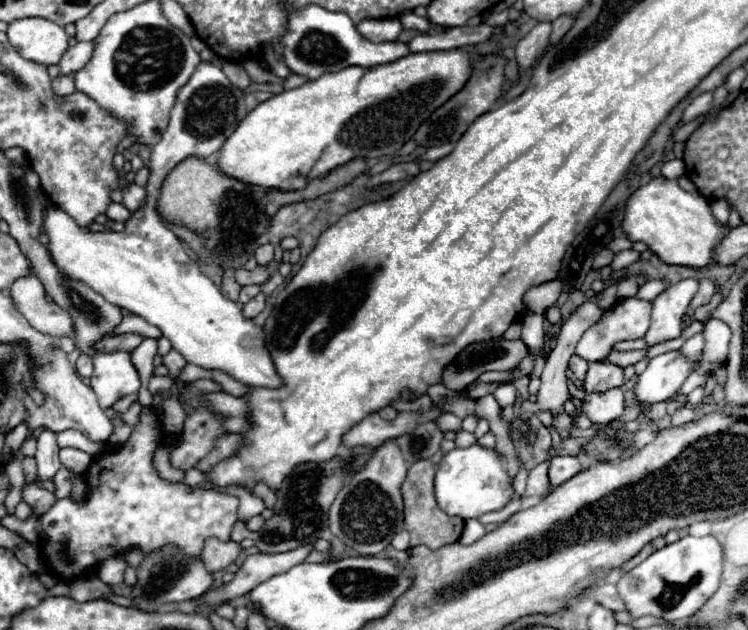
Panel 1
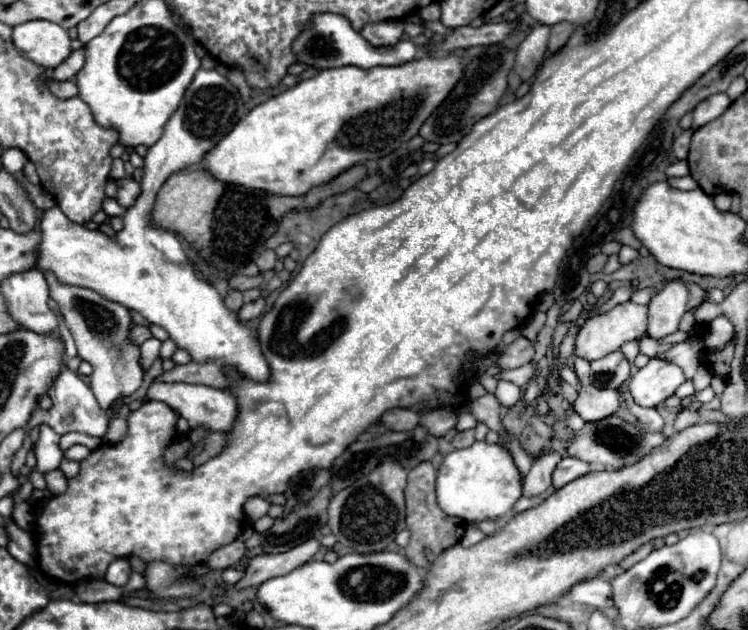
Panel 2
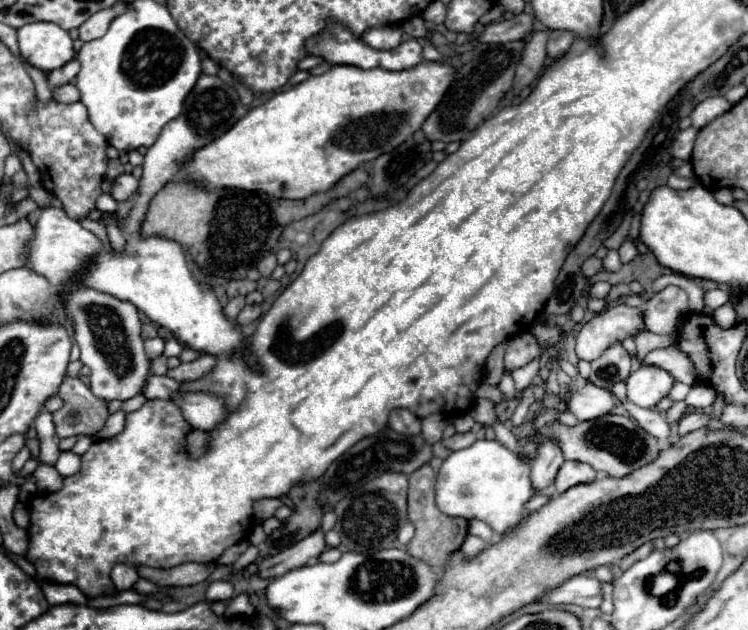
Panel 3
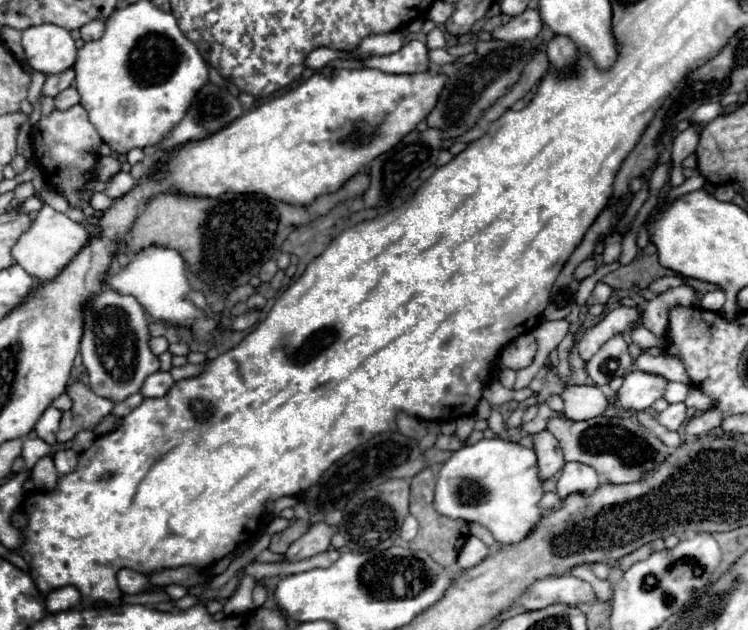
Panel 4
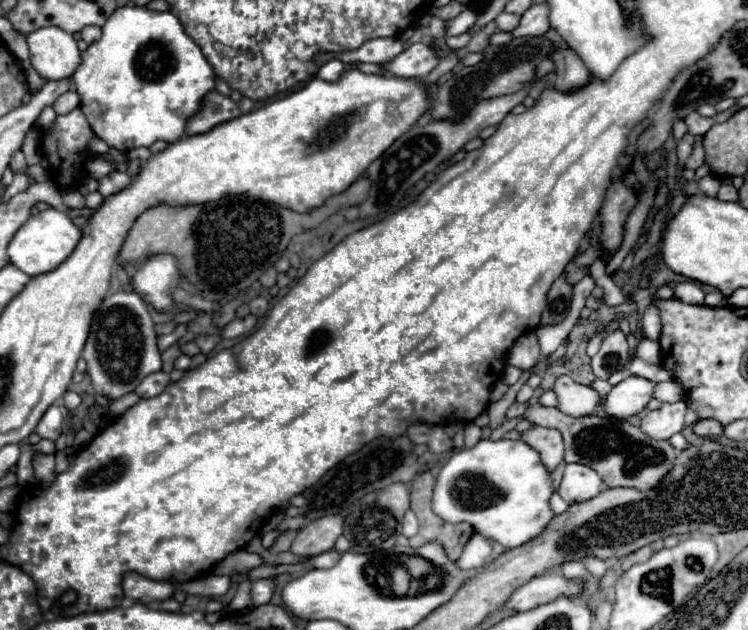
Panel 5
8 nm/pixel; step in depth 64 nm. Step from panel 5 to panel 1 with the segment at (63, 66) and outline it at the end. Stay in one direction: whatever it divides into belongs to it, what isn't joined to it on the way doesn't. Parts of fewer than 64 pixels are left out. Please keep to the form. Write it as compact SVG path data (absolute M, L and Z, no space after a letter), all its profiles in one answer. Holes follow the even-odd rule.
M44 18L14 20L8 24L6 34L20 56L44 66L58 64L68 48L64 28Z

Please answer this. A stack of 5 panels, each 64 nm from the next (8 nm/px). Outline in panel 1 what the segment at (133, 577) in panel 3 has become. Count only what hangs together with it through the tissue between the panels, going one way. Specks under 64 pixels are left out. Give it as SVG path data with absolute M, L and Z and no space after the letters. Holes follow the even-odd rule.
M114 556L102 562L100 570L96 572L96 576L100 576L102 582L114 586L114 584L122 584L124 582L124 570L126 570L126 560L124 556Z

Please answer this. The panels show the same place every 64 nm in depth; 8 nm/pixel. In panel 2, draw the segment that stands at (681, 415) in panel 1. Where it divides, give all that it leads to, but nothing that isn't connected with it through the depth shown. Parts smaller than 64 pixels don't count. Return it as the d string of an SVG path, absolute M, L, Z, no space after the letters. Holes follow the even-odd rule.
M684 408L684 410L678 412L678 418L676 418L676 422L674 422L674 428L676 428L678 432L682 432L684 428L690 428L690 426L694 426L694 424L698 424L698 422L700 422L698 412Z

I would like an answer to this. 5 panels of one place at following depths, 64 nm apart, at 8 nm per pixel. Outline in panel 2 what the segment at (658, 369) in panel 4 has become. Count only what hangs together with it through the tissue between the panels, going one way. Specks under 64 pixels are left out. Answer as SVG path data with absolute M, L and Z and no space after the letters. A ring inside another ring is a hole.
M694 338L692 340L684 340L676 346L672 346L670 350L666 352L660 352L656 354L654 358L660 358L660 360L668 360L670 364L676 364L682 368L684 372L684 378L686 380L692 380L694 374L698 372L700 368L700 342L696 342Z

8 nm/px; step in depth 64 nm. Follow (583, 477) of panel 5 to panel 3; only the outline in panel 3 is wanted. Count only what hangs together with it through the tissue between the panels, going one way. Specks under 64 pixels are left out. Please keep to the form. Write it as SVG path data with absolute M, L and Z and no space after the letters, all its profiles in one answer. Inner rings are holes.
M568 460L562 464L562 468L558 470L556 476L556 490L558 494L564 494L568 488L576 486L576 484L590 484L592 480L596 480L596 470L584 462L574 462Z

